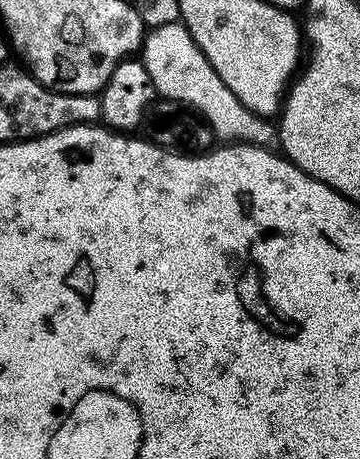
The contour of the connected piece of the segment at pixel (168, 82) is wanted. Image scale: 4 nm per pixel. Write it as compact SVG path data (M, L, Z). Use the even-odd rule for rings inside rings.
M170 22L164 26L148 29L141 47L141 60L149 72L149 80L155 85L156 95L169 102L178 102L184 107L190 108L198 117L204 118L216 139L227 144L249 142L252 146L268 148L276 145L276 123L272 119L262 118L257 112L249 112L249 108L245 108L245 104L241 104L241 100L237 100L237 96L233 96L233 92L229 92L229 88L225 88L225 80L221 80L221 76L217 76L217 72L213 72L213 64L209 64L209 60L203 55L201 48L197 48L197 44L186 26L179 22Z

